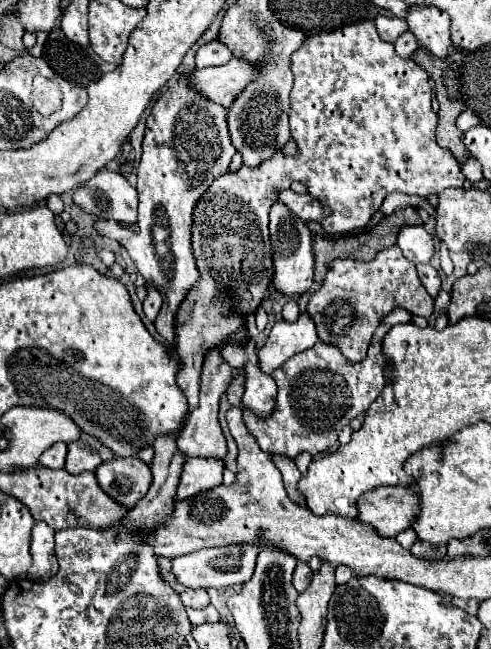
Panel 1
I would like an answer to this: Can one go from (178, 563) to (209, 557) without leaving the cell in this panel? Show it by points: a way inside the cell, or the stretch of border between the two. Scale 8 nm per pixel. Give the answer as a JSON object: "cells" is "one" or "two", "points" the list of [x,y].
{"cells":"one","points":[[193,560]]}

